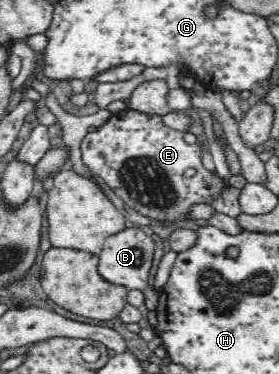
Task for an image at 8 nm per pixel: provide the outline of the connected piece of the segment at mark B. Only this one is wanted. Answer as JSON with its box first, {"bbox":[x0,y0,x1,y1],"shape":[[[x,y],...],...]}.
{"bbox":[98,227,158,310],"shape":[[[127,227],[109,236],[105,240],[103,250],[98,255],[98,272],[112,284],[120,284],[127,289],[141,290],[145,295],[145,305],[149,310],[155,310],[158,305],[158,290],[149,284],[149,270],[153,262],[154,242],[139,227]]]}

